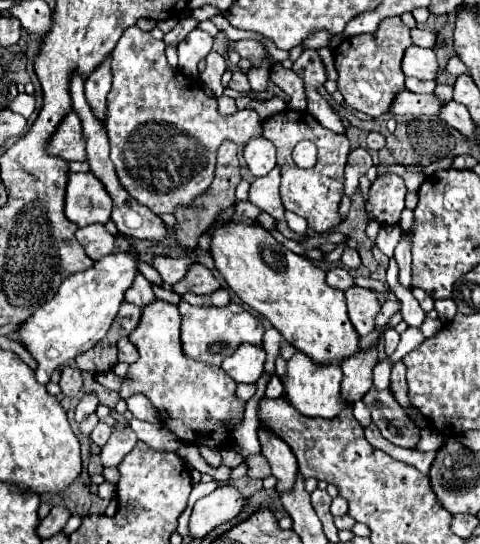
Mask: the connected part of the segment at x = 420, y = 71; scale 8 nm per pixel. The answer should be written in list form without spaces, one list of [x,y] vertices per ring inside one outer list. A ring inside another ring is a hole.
[[[409,46],[403,56],[403,72],[407,76],[415,76],[419,80],[435,80],[437,76],[437,58],[433,50],[425,50],[419,46]]]

